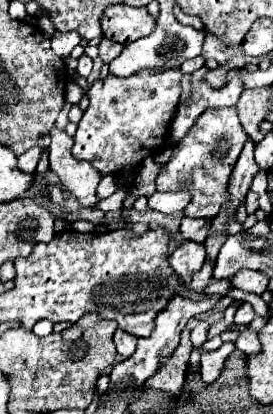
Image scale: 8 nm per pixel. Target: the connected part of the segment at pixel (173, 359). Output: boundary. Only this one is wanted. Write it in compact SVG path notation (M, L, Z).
M189 329L181 333L181 341L179 347L169 355L169 359L163 359L161 369L157 371L157 375L153 375L145 387L157 387L163 389L167 395L177 395L183 387L183 379L185 379L185 369L189 363L189 353L193 349L193 343L189 339Z

